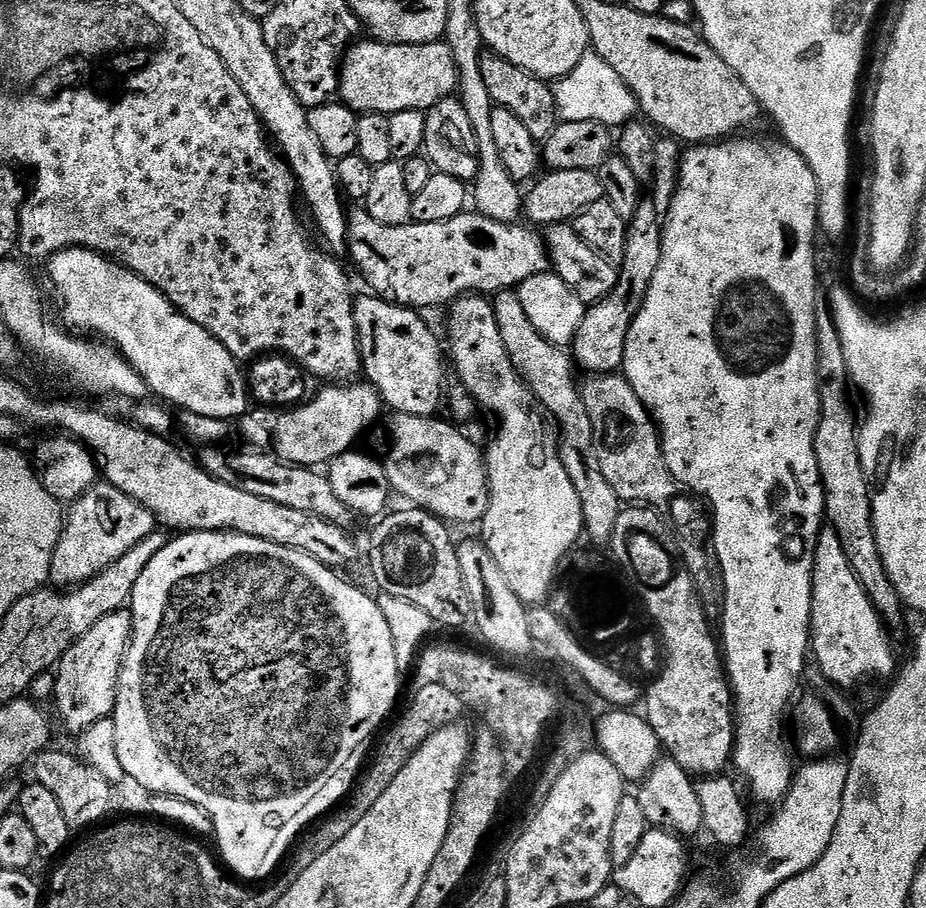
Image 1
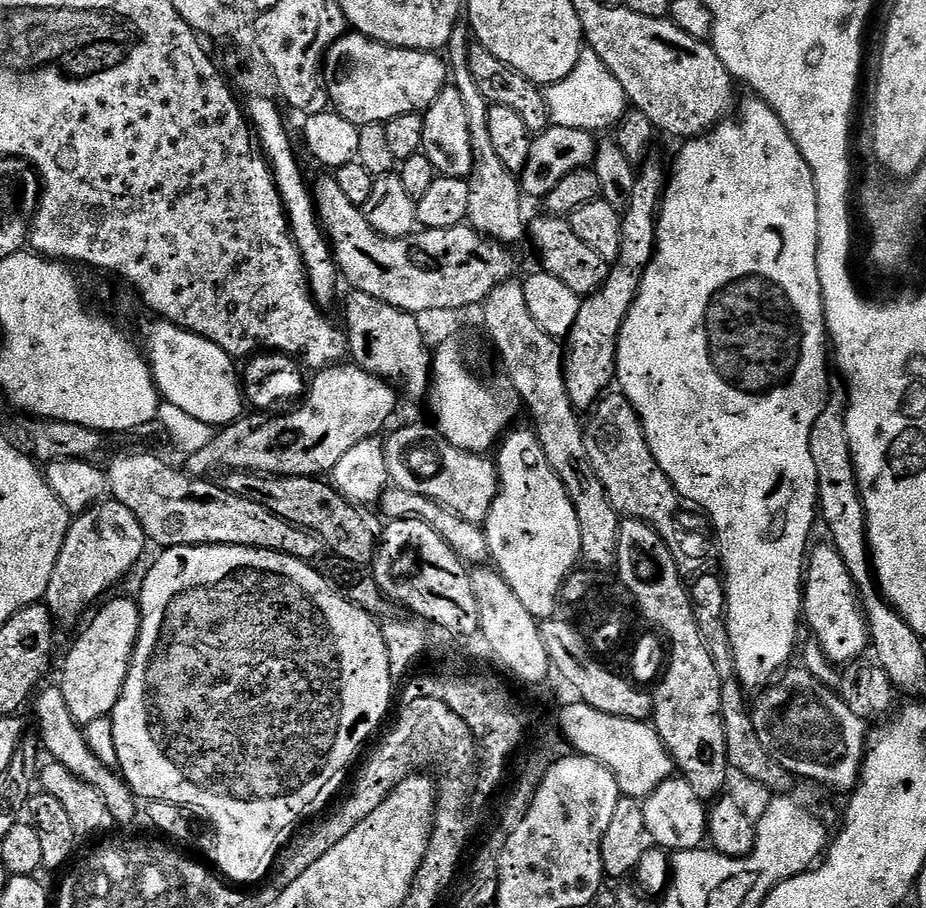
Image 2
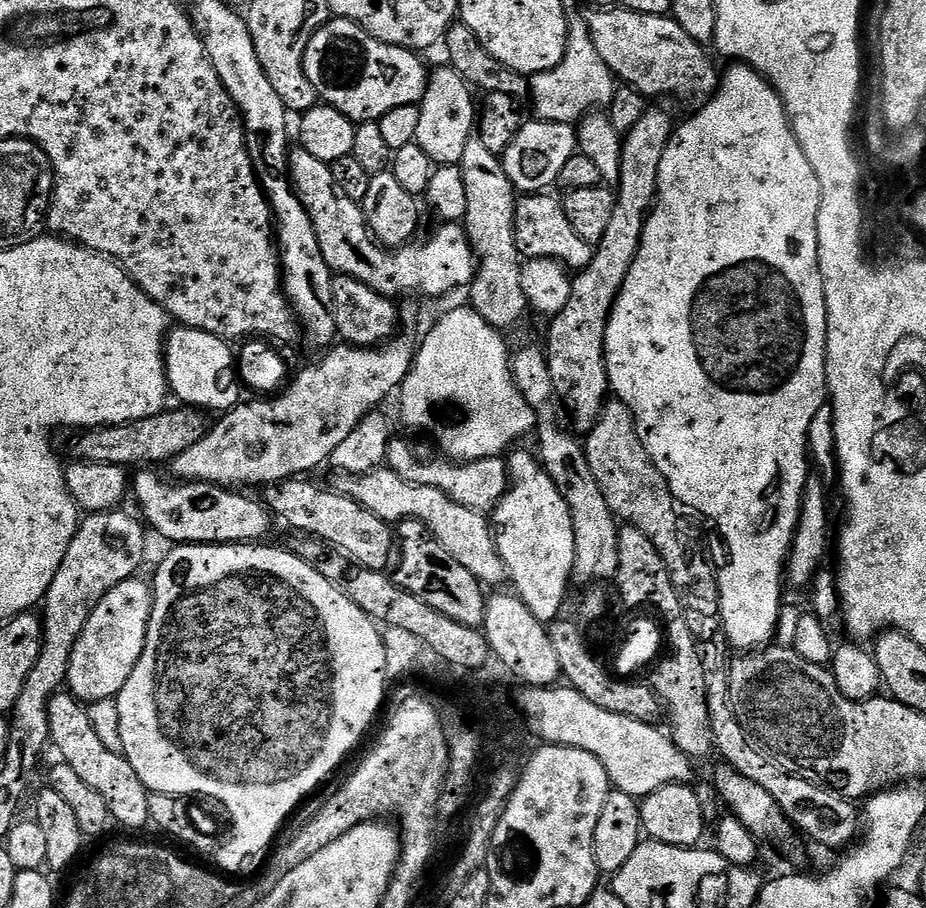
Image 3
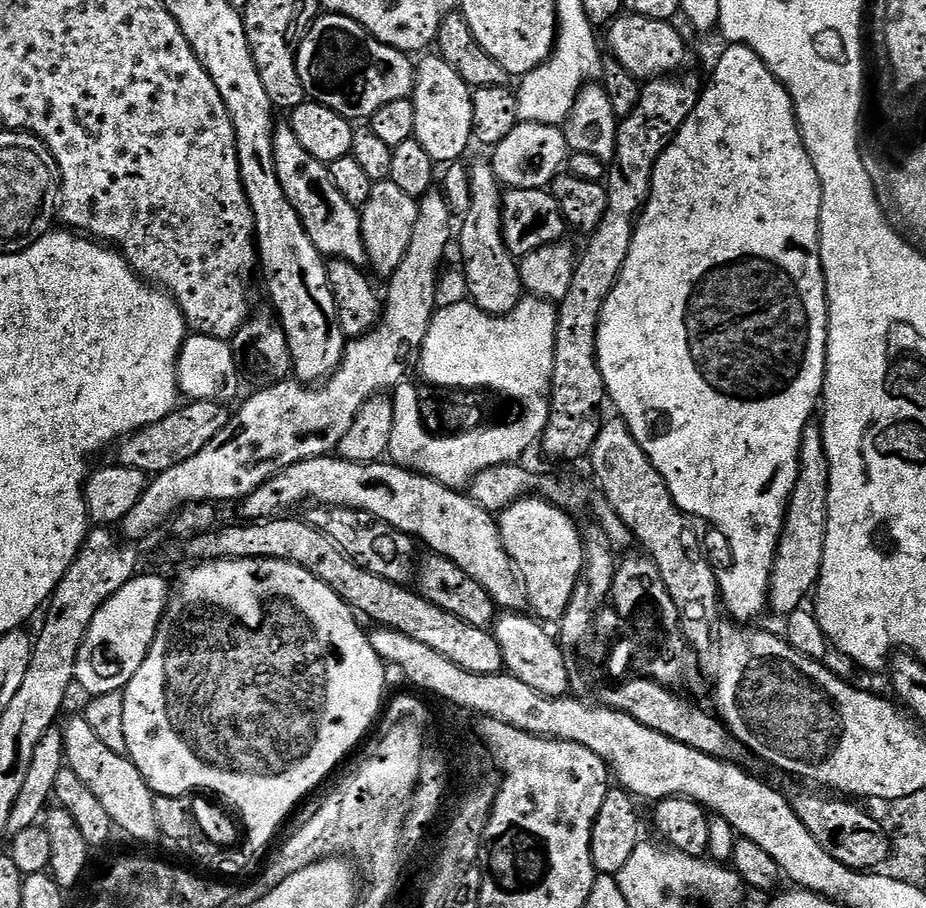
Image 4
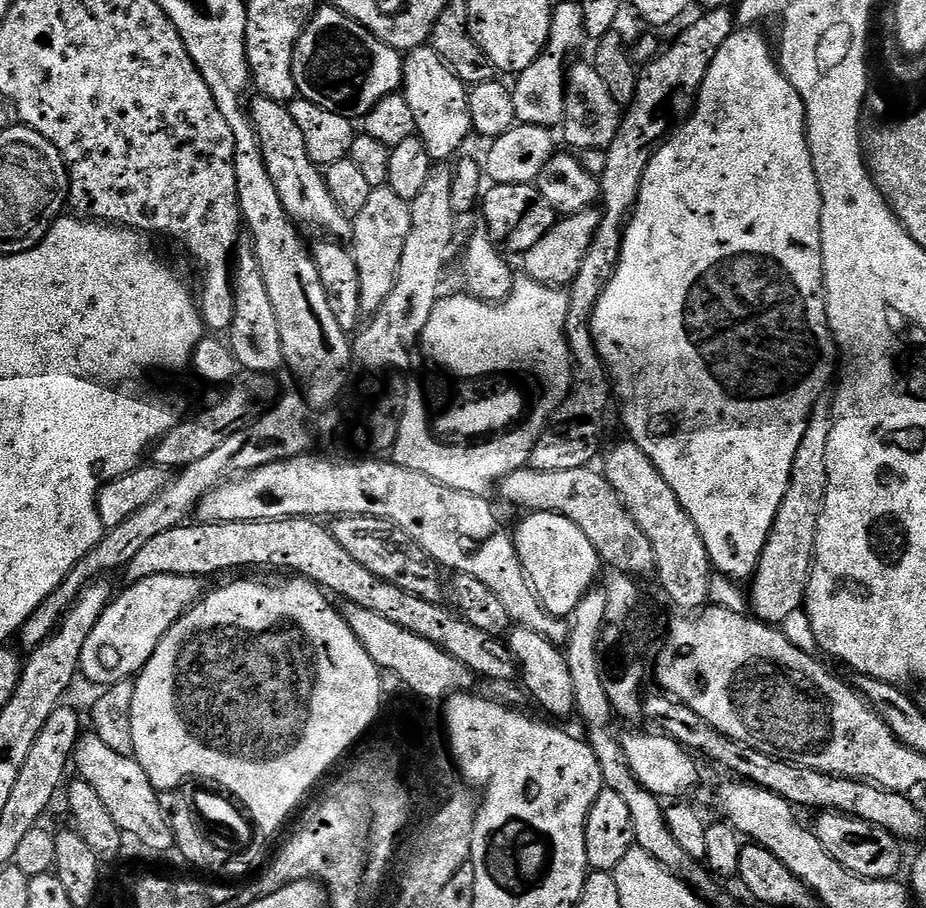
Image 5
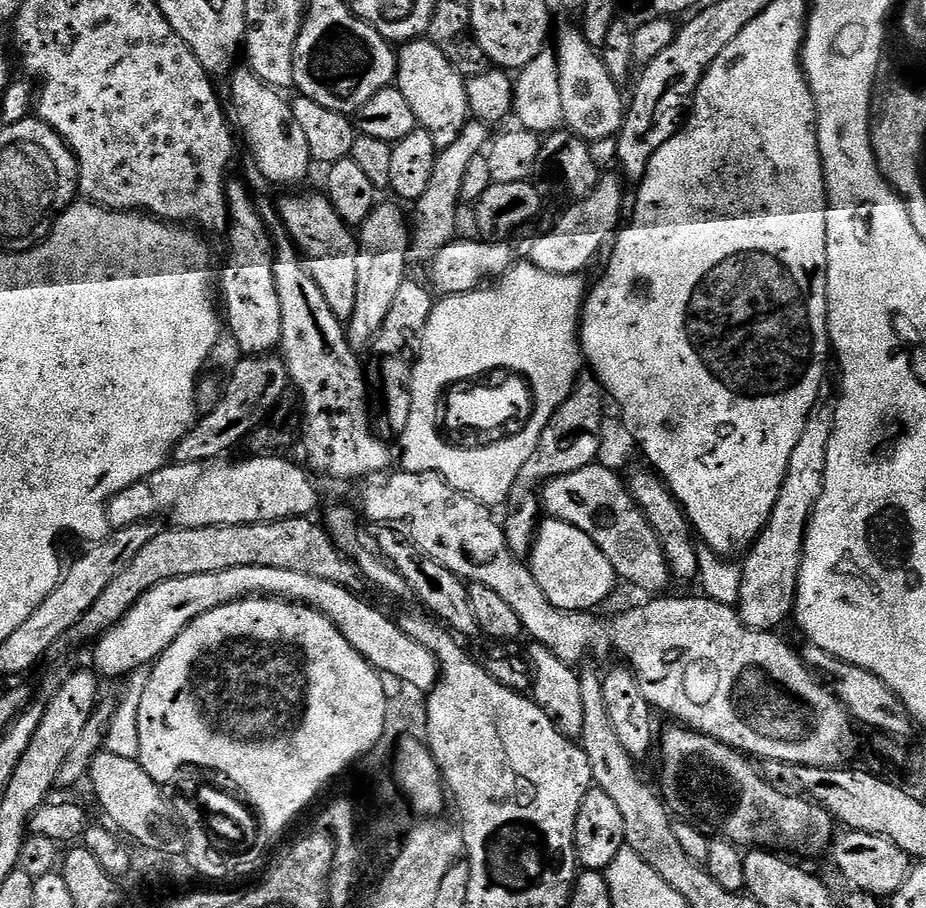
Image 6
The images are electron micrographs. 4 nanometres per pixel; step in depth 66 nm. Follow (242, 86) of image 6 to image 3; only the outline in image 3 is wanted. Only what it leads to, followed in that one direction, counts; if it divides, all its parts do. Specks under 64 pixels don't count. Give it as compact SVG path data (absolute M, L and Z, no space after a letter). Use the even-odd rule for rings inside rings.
M296 146L288 154L288 171L302 206L306 206L306 214L310 214L310 222L314 222L314 234L318 234L322 258L326 258L333 273L354 278L389 298L404 296L407 292L444 296L455 288L467 289L476 279L476 251L460 224L444 224L436 236L421 244L409 242L402 248L389 250L368 229L363 207L350 202L338 187L338 182L334 182L330 165L314 158L310 150Z

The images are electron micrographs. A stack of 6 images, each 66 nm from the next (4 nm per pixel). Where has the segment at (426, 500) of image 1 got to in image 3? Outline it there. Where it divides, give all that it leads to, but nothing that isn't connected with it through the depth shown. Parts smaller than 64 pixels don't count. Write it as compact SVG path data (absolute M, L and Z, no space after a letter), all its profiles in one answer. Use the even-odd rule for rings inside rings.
M393 439L388 448L387 467L406 478L406 482L414 482L418 486L434 486L454 498L458 506L466 506L475 512L491 513L508 493L510 473L507 463L501 457L457 463L443 454L438 454L435 443L424 440Z

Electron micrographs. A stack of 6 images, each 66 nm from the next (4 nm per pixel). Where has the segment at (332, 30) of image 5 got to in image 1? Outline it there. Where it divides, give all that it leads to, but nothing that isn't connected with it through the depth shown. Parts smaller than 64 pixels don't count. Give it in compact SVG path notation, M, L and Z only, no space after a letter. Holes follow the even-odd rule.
M371 38L362 40L345 51L338 68L339 99L353 112L380 112L386 117L402 110L427 113L439 100L447 100L457 91L456 67L447 44L383 44Z

